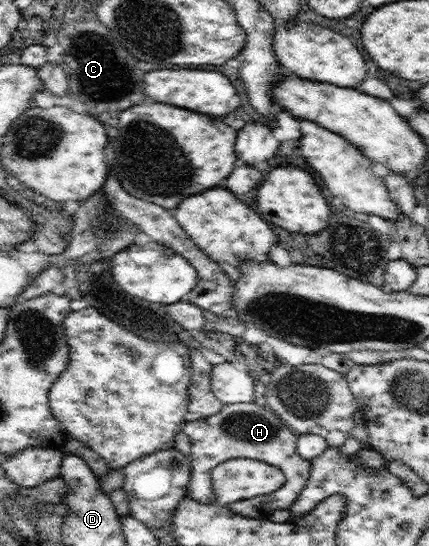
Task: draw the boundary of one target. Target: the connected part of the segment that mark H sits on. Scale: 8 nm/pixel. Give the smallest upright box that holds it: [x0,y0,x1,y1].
[183,400,311,520]

